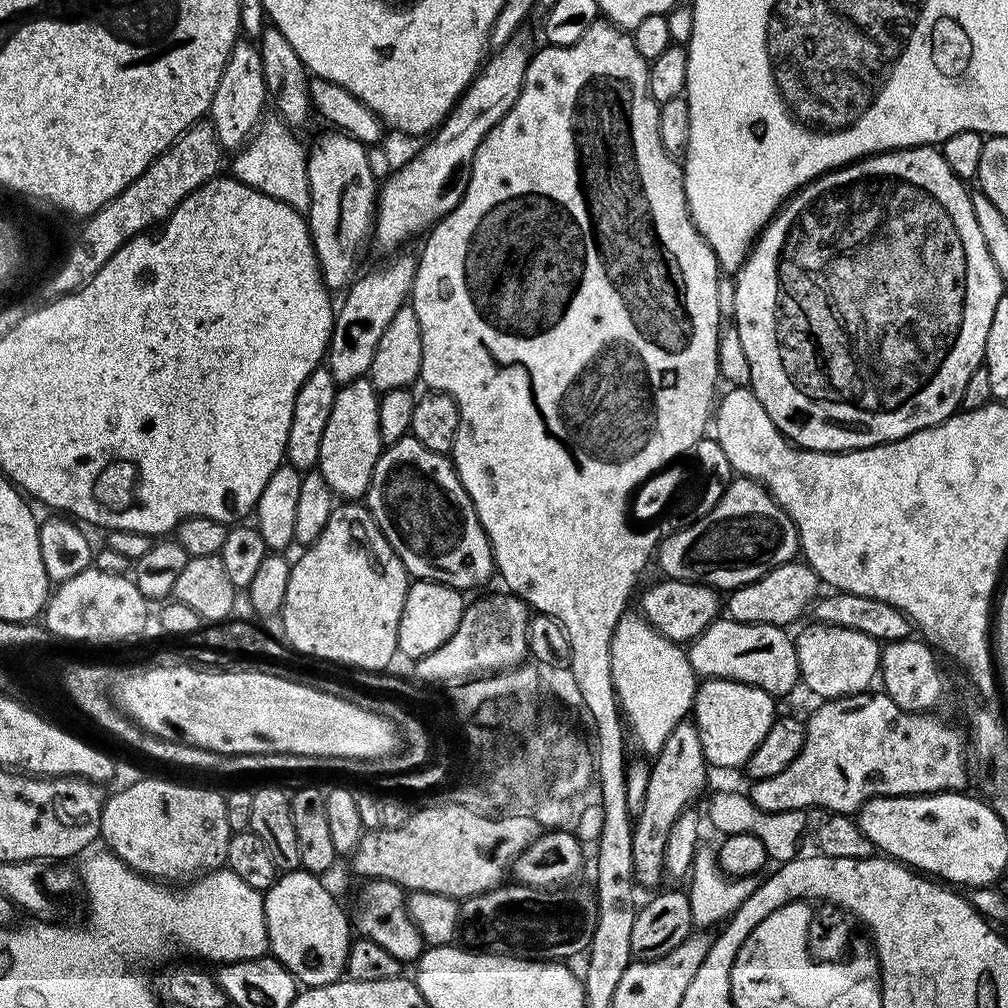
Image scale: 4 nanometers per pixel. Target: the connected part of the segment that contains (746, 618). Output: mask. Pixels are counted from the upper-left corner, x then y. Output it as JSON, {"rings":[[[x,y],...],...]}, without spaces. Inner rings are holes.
{"rings":[[[806,562],[783,564],[754,582],[731,589],[726,596],[726,616],[743,624],[765,624],[787,629],[804,611],[815,605],[822,592],[820,575]]]}

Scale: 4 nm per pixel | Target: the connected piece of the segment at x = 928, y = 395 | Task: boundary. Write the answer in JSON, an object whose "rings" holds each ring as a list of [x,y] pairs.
{"rings":[[[939,147],[897,148],[895,152],[865,156],[810,181],[786,201],[756,237],[747,260],[734,276],[734,327],[738,330],[738,338],[742,338],[742,350],[746,350],[750,362],[752,393],[762,402],[766,414],[770,414],[776,429],[791,443],[812,452],[853,452],[856,448],[872,448],[876,444],[901,440],[956,415],[970,374],[984,363],[986,334],[994,319],[994,306],[998,306],[1000,297],[1006,292],[1006,281],[998,274],[994,258],[990,258],[990,250],[986,250],[982,230],[974,219],[969,189],[964,188],[967,188],[965,181],[946,166],[946,158]]]}

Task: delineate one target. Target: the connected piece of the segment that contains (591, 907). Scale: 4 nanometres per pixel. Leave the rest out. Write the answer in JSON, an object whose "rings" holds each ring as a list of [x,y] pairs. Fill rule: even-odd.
{"rings":[[[508,882],[499,888],[493,888],[491,892],[483,892],[477,896],[467,897],[460,904],[460,927],[463,943],[472,950],[487,950],[493,954],[507,954],[510,956],[518,956],[521,960],[551,960],[553,962],[564,962],[569,958],[567,956],[576,956],[587,953],[590,942],[594,938],[594,930],[596,929],[596,897],[584,892],[564,892],[568,890],[553,890],[552,888],[531,888],[528,884],[519,882]]]}

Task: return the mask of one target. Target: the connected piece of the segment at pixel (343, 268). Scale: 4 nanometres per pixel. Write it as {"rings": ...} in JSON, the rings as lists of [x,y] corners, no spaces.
{"rings":[[[328,130],[325,136],[317,138],[316,145],[308,152],[308,177],[310,206],[306,219],[320,273],[329,290],[344,290],[357,279],[361,271],[360,259],[372,240],[378,182],[374,174],[370,174],[368,148],[345,132]]]}

